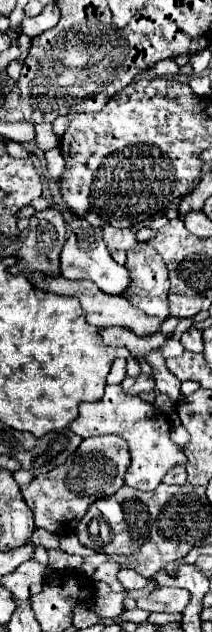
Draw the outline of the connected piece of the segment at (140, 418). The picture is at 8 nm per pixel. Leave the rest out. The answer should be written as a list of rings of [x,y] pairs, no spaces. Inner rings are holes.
[[[107,385],[99,401],[93,403],[83,401],[83,405],[79,405],[78,408],[77,419],[69,427],[73,433],[81,435],[83,439],[91,435],[107,435],[107,433],[115,433],[127,439],[131,451],[131,467],[125,473],[125,485],[141,491],[153,491],[161,483],[167,469],[173,469],[175,465],[187,465],[187,457],[183,449],[175,445],[169,437],[171,425],[167,417],[159,413],[153,405],[145,403],[139,395],[123,393],[121,385]],[[135,409],[141,409],[137,411],[137,417],[135,417]]]

